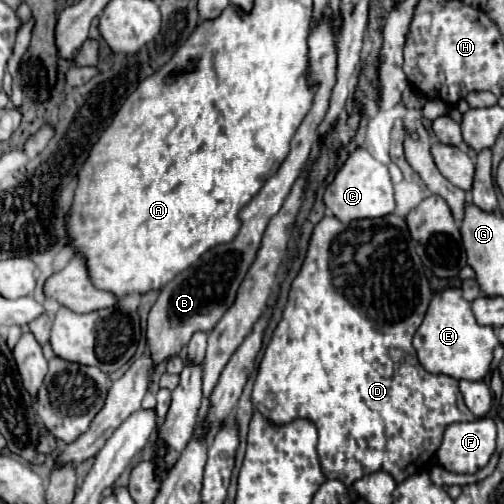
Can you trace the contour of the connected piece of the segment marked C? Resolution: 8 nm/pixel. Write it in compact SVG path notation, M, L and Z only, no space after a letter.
M357 148L353 154L349 154L349 158L343 162L339 172L335 174L333 182L327 186L323 200L325 200L327 210L331 210L331 214L343 220L345 224L357 218L387 216L395 208L389 170L385 164L375 160L365 148Z

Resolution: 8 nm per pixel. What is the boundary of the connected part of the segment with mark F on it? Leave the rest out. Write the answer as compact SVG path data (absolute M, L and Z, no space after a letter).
M491 418L473 422L455 422L447 428L437 450L437 460L443 468L455 474L475 474L485 468L495 452L497 426Z

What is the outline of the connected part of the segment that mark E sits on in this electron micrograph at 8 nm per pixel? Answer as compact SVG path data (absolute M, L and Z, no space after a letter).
M447 288L433 296L429 310L413 338L417 358L427 372L443 372L457 380L483 380L489 374L493 348L497 344L499 340L493 328L477 324L471 304L463 298L461 288Z

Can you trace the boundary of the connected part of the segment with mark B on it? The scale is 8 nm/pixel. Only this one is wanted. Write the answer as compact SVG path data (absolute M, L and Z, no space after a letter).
M323 18L323 22L313 28L313 32L309 34L307 46L309 46L307 80L309 84L317 84L317 88L315 88L311 110L307 112L303 124L299 126L299 130L295 132L291 140L291 152L279 166L279 172L273 178L269 178L259 190L259 194L241 210L239 214L241 230L237 232L237 236L231 242L225 242L225 244L219 244L207 250L193 266L183 270L165 288L161 288L159 298L153 304L149 318L147 318L147 350L153 360L153 366L159 366L161 362L177 356L183 350L183 346L187 346L187 342L191 340L195 332L211 332L215 324L221 320L221 316L233 306L237 290L255 260L255 254L259 250L263 232L271 216L279 212L279 208L283 206L283 200L287 198L287 192L291 190L291 184L295 182L295 176L299 176L299 172L303 170L303 164L307 164L311 146L317 140L317 126L323 122L323 116L327 114L331 88L335 86L337 56L335 56L335 34L333 34L333 26L329 18Z

